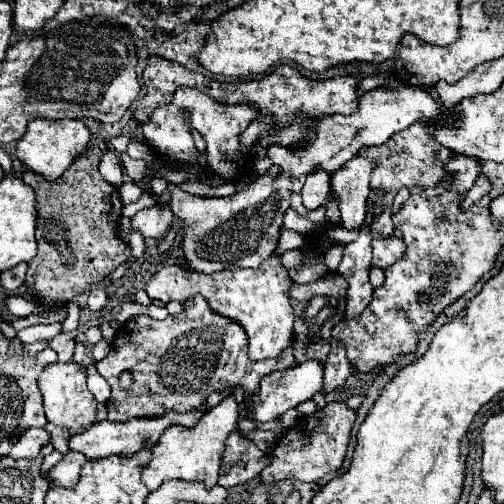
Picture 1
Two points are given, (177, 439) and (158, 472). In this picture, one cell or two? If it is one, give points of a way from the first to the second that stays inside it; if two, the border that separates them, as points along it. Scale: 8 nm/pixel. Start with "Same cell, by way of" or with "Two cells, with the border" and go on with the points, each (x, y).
Same cell, by way of (172, 456)

